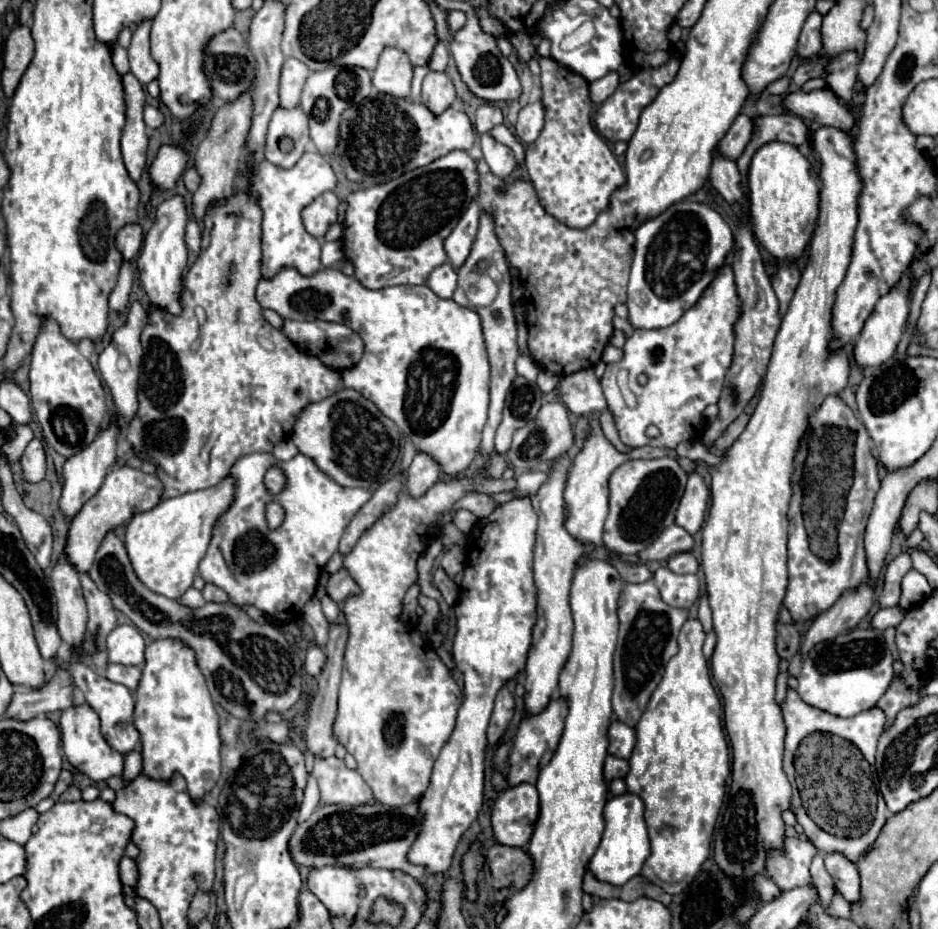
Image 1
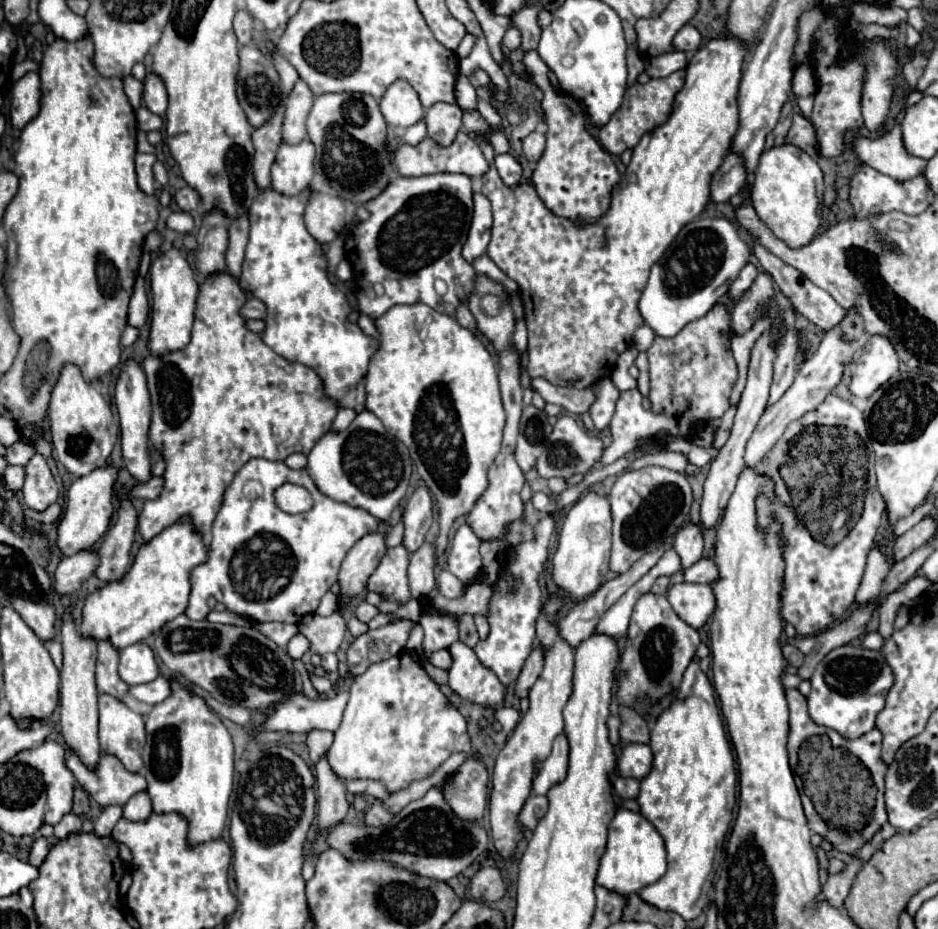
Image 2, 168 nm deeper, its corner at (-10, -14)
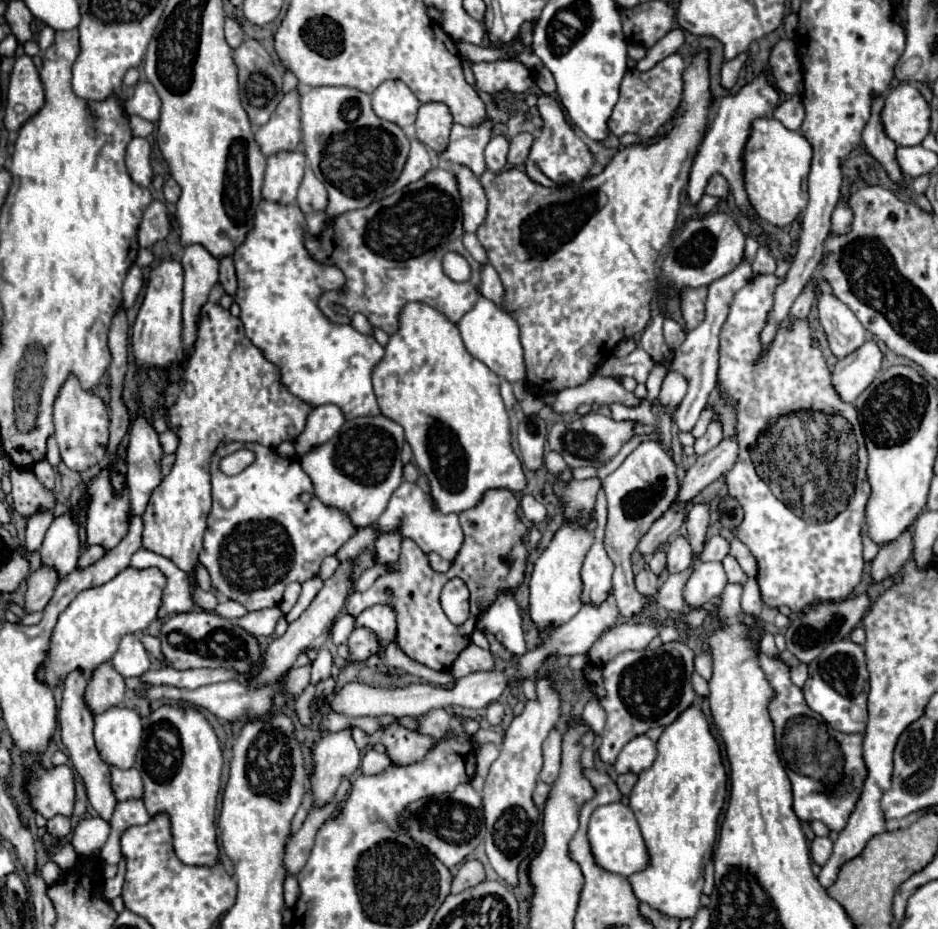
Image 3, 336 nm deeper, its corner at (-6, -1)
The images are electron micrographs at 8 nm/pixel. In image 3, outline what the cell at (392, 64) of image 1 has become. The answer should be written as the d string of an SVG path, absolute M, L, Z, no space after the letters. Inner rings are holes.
M401 80L383 82L373 94L373 110L381 120L389 120L397 126L409 126L415 122L419 100Z

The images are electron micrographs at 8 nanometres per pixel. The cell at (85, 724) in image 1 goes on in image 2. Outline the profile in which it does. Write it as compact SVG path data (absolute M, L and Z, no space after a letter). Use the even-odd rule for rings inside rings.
M71 753L67 767L79 781L79 785L103 807L107 805L125 805L135 793L147 787L145 777L139 773L125 771L121 761L115 755L101 755L97 767L89 769L81 763L77 753Z

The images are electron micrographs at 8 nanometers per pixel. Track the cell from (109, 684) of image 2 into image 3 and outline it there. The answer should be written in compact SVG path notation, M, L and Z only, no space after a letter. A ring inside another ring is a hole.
M101 664L89 678L83 698L85 698L85 706L95 716L101 710L121 704L123 696L125 696L123 676L117 674L111 664Z

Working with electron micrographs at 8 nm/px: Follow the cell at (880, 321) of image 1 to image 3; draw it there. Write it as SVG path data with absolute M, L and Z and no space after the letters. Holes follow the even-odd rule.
M867 340L859 350L845 356L835 364L833 388L843 402L855 402L855 398L873 382L881 368L881 350L873 340Z

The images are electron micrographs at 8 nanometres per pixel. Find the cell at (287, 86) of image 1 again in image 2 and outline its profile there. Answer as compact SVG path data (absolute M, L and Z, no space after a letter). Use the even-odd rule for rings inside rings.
M299 79L285 101L285 119L283 119L283 141L285 143L299 143L307 137L305 119L309 115L309 107L313 107L313 91L309 85Z

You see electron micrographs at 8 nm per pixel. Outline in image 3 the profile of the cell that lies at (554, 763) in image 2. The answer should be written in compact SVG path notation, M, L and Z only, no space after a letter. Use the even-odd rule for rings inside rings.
M551 730L547 740L543 742L543 760L545 762L541 770L541 780L545 784L553 784L561 768L561 732L559 730Z

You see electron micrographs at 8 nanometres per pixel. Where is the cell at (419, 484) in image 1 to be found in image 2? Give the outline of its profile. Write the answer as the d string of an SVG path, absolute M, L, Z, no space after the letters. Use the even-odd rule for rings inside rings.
M425 485L417 487L405 505L405 535L403 545L409 551L417 551L425 541L425 533L433 521L433 499Z

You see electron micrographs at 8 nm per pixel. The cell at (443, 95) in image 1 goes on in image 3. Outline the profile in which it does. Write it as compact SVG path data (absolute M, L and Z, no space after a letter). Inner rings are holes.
M429 102L419 106L415 120L417 140L429 146L433 152L441 152L447 148L451 126L453 126L453 118L445 104Z

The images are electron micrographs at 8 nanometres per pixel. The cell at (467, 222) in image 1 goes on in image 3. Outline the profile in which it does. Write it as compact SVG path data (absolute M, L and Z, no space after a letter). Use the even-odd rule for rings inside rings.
M461 166L455 174L459 194L461 194L461 208L463 208L463 228L467 232L475 232L487 214L487 198L483 192L483 186L479 184L479 178L467 168Z

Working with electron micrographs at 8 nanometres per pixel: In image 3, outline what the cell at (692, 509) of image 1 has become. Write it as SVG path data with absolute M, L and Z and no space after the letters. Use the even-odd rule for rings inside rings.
M675 538L669 546L667 546L667 572L675 574L675 572L683 572L691 566L691 546L685 538Z

